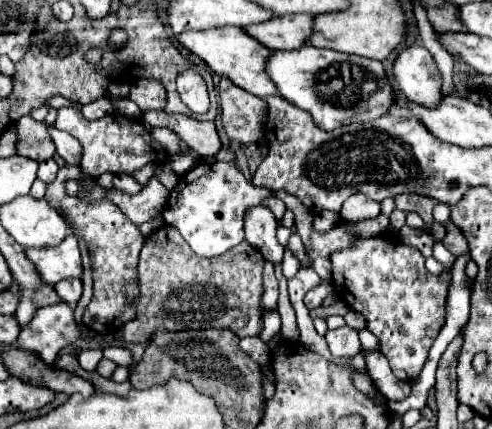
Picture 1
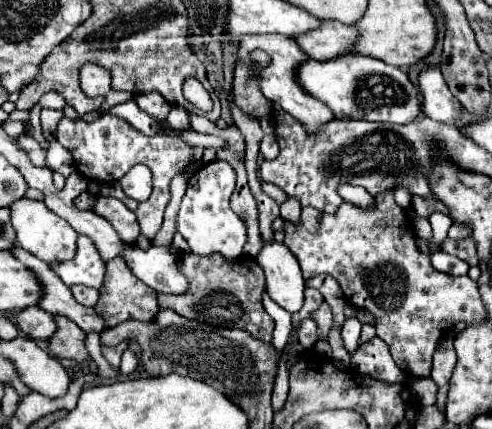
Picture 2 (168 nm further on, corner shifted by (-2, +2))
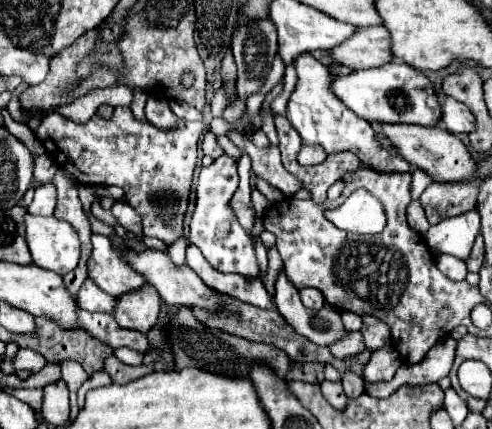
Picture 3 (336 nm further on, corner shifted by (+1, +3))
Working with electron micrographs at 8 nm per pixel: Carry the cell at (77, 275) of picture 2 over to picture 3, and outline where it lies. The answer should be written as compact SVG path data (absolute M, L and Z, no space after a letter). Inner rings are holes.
M92 235L92 253L88 259L88 279L92 279L102 291L110 293L112 297L120 297L132 289L142 287L146 281L142 275L138 275L130 265L126 265L118 255L114 255L114 249L110 245L110 239L104 235Z

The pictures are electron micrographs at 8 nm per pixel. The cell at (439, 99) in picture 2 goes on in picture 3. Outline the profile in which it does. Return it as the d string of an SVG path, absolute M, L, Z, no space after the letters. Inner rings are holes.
M448 95L442 103L438 125L448 129L450 133L470 133L474 129L474 115L464 103L458 103Z

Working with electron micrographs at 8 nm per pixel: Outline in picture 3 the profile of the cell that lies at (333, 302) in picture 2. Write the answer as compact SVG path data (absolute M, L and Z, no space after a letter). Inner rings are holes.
M346 369L340 373L342 375L342 385L348 397L356 397L358 393L364 391L364 379L360 375L356 375L352 369Z

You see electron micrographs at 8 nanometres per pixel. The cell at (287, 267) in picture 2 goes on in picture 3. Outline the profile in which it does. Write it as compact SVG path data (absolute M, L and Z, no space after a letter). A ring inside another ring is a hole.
M284 269L278 273L274 283L274 301L280 315L290 323L296 333L308 337L316 345L332 345L334 341L342 339L344 327L340 321L338 311L328 311L328 319L320 319L320 313L306 309L300 301L298 289L290 283Z

